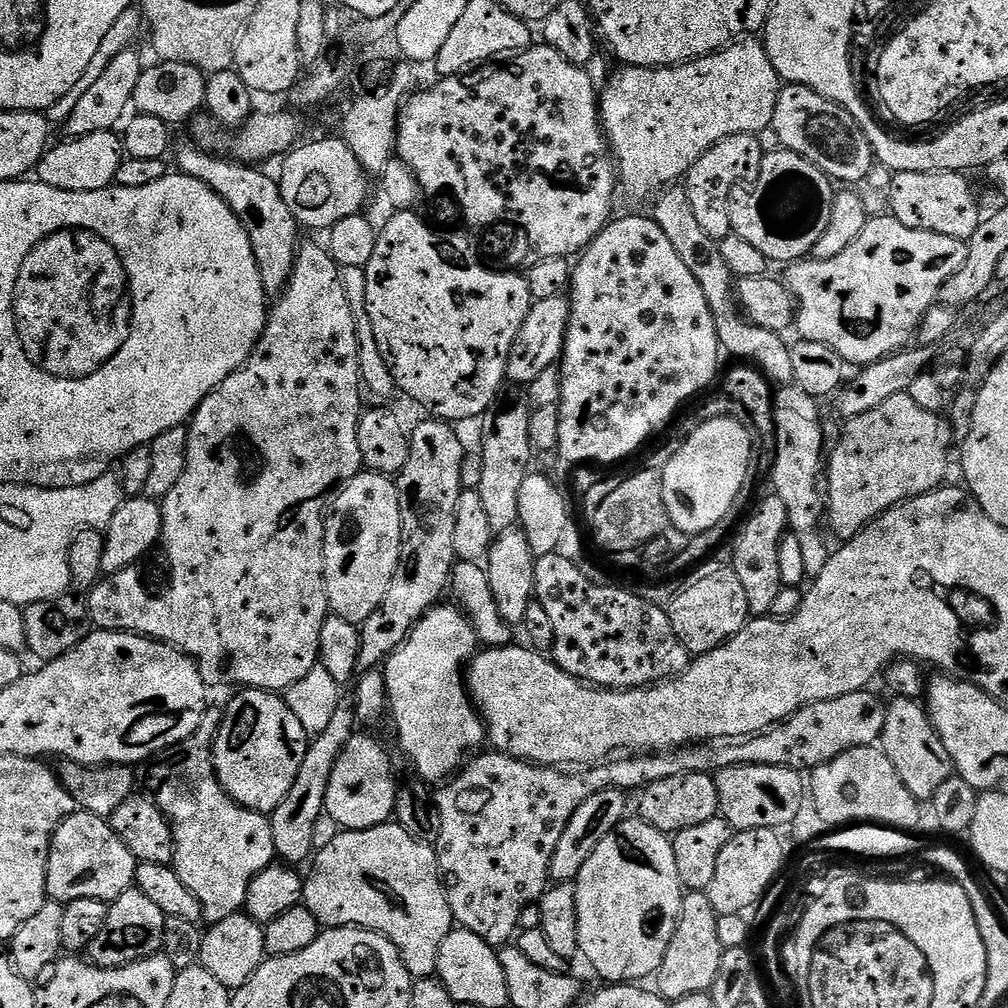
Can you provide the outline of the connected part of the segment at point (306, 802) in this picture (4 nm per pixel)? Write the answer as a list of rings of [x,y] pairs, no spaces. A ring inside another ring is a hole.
[[[342,702],[338,710],[334,710],[334,718],[330,718],[326,730],[311,737],[306,758],[302,758],[302,766],[298,766],[298,778],[294,778],[294,786],[290,786],[290,794],[286,794],[286,798],[282,798],[280,805],[270,813],[276,855],[281,861],[300,866],[304,859],[307,861],[313,855],[314,826],[318,818],[325,815],[326,786],[330,786],[330,774],[334,774],[338,758],[357,728],[355,707],[351,703]]]

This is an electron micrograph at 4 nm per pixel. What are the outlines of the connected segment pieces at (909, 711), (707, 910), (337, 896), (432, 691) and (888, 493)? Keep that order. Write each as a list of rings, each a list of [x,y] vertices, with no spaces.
[[[893,697],[888,703],[886,722],[879,739],[881,751],[887,754],[895,772],[913,797],[920,802],[931,801],[942,782],[953,775],[950,754],[946,751],[925,707],[913,698]]]
[[[685,891],[676,929],[670,946],[666,946],[666,958],[662,958],[662,966],[658,966],[654,977],[655,991],[669,1002],[711,993],[724,950],[718,938],[718,916],[714,906],[710,906],[708,893]]]
[[[389,822],[366,830],[354,830],[353,832],[341,830],[334,838],[334,842],[330,842],[330,846],[321,848],[315,853],[311,864],[312,873],[306,876],[304,880],[304,899],[302,904],[303,907],[312,911],[314,918],[319,920],[325,929],[366,928],[369,932],[378,932],[398,949],[402,962],[411,976],[414,978],[432,978],[437,975],[438,954],[442,950],[442,942],[446,942],[446,938],[454,930],[454,921],[450,910],[450,902],[448,901],[448,893],[444,890],[444,881],[440,874],[440,864],[436,861],[436,850],[433,845],[425,844],[424,841],[414,838],[402,825]]]
[[[444,602],[429,609],[414,625],[409,636],[382,664],[390,720],[392,716],[396,723],[400,748],[408,755],[409,762],[416,764],[415,775],[425,782],[447,781],[464,767],[470,754],[475,753],[481,747],[479,744],[486,740],[486,725],[476,705],[472,703],[466,683],[466,665],[478,651],[476,630],[459,607],[449,604]]]
[[[899,392],[890,398],[886,398],[886,402],[882,402],[882,406],[874,406],[874,410],[866,410],[866,414],[858,414],[851,417],[847,421],[848,424],[844,428],[844,433],[840,436],[840,441],[836,444],[836,449],[831,449],[830,455],[826,460],[826,520],[827,523],[832,523],[832,528],[841,537],[841,541],[847,542],[853,540],[856,535],[863,530],[870,521],[881,516],[887,508],[892,508],[896,504],[901,504],[902,501],[908,500],[912,496],[921,496],[927,492],[932,492],[934,489],[941,487],[945,483],[944,475],[948,472],[948,447],[954,443],[954,437],[949,421],[940,417],[939,411],[923,408],[918,403],[914,402],[909,392]]]

